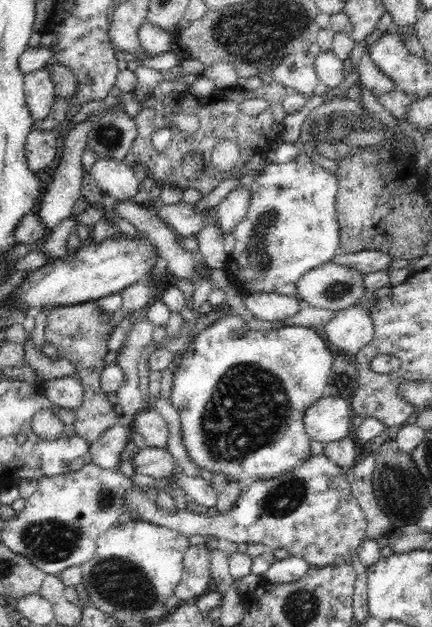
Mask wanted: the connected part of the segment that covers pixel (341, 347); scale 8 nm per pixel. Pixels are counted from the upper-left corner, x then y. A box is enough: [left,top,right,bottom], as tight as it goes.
[321,306,374,356]

